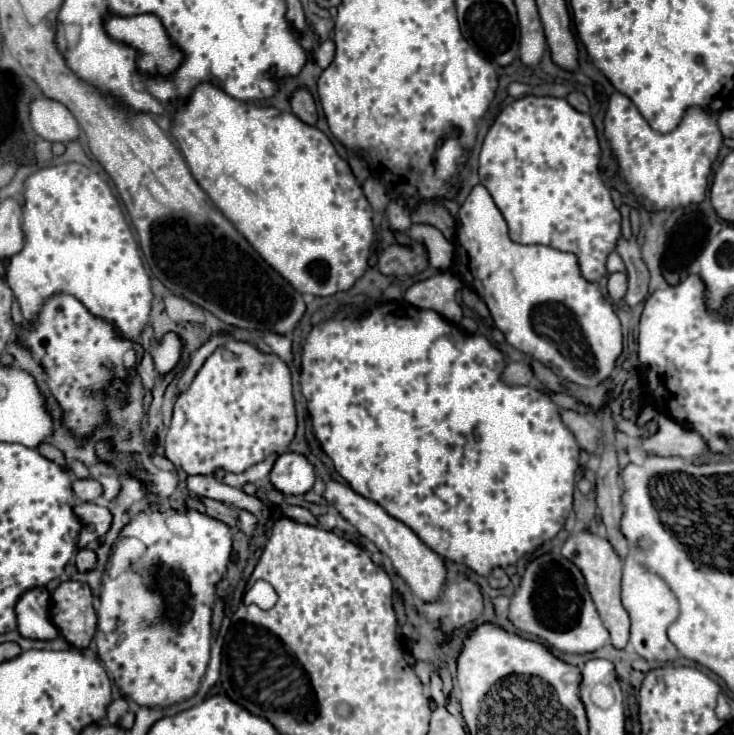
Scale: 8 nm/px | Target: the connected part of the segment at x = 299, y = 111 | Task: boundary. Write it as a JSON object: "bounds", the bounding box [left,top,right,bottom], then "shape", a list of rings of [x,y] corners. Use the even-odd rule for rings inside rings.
{"bounds":[290,88,318,126],"shape":[[[304,88],[296,90],[296,92],[292,94],[290,104],[292,104],[292,112],[294,112],[300,120],[304,120],[304,122],[310,124],[310,126],[316,124],[316,120],[318,120],[316,104],[314,104],[314,98],[310,96],[308,90],[304,90]]]}

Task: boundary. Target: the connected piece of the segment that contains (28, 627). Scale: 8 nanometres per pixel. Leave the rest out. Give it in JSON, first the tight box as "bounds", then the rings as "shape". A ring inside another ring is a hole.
{"bounds":[16,588,58,640],"shape":[[[46,588],[26,590],[16,602],[18,632],[32,640],[52,640],[58,636],[56,626],[48,618],[50,592]]]}

